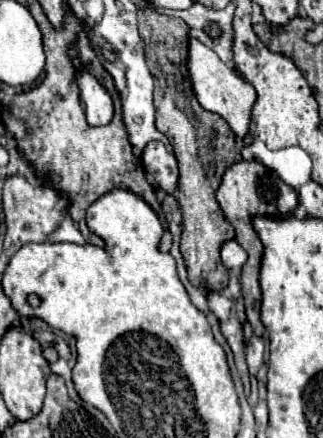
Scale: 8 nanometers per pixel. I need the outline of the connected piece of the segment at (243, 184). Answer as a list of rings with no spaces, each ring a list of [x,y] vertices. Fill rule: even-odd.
[[[242,160],[232,164],[222,178],[222,184],[216,192],[218,204],[222,206],[226,218],[230,220],[230,224],[236,228],[236,242],[248,252],[248,260],[242,268],[240,280],[242,280],[242,298],[244,298],[244,306],[246,306],[246,318],[252,324],[252,330],[256,336],[264,336],[264,324],[260,322],[260,302],[262,302],[262,294],[260,294],[260,262],[262,262],[262,252],[264,246],[256,234],[256,230],[252,228],[252,218],[256,216],[268,216],[268,218],[286,218],[288,214],[292,214],[298,206],[298,194],[294,188],[286,186],[272,170],[264,168],[262,164],[258,164],[256,160]]]

